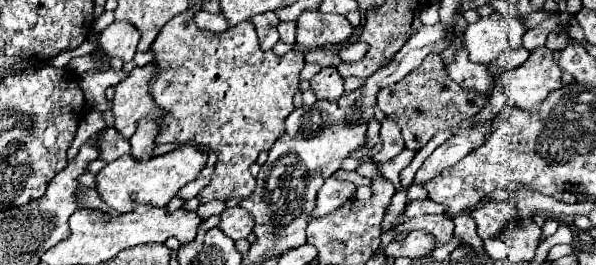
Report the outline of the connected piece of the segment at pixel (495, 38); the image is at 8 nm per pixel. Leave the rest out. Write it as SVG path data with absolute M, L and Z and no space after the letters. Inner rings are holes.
M481 17L477 23L465 29L463 45L469 53L469 61L489 65L501 53L513 51L521 47L521 37L525 35L525 27L515 17Z

